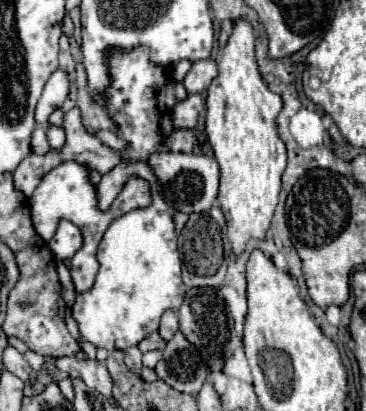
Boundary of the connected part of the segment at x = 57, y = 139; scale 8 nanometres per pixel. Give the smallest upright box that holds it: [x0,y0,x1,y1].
[46,126,64,152]

